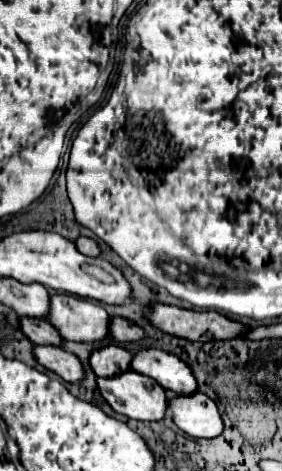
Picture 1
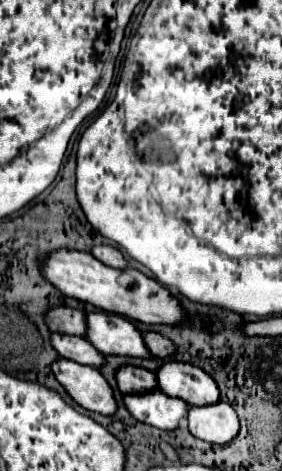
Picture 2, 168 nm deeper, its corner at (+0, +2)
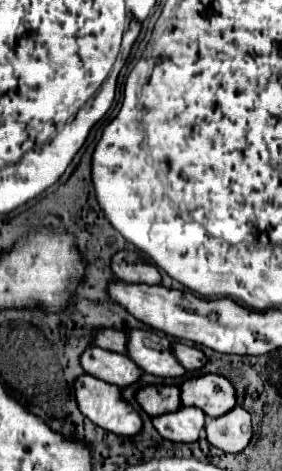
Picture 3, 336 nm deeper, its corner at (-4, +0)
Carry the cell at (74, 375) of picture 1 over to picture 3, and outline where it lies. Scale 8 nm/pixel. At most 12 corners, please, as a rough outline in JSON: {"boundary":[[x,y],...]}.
{"boundary":[[84,374],[76,402],[108,432],[136,436],[140,414],[114,384]]}

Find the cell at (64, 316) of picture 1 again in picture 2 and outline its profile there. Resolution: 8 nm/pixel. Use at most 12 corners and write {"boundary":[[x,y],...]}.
{"boundary":[[86,312],[86,334],[102,354],[148,358],[124,316]]}

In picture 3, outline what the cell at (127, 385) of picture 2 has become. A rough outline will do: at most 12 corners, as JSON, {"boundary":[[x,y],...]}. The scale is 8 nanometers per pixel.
{"boundary":[[144,386],[136,398],[150,416],[182,406],[180,386]]}

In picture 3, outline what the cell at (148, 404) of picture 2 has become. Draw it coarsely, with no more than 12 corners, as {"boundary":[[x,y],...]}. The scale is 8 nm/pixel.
{"boundary":[[182,406],[152,420],[162,438],[198,442],[206,426],[200,408]]}

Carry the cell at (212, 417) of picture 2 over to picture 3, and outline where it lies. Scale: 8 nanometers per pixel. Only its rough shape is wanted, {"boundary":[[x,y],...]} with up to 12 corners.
{"boundary":[[236,406],[208,420],[206,440],[242,452],[252,440],[250,414]]}

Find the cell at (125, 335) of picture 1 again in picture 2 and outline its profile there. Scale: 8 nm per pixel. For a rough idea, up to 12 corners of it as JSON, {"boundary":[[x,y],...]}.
{"boundary":[[142,332],[152,356],[168,358],[172,342],[158,332]]}

